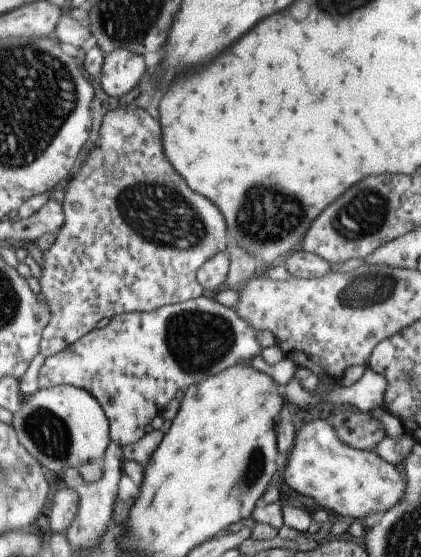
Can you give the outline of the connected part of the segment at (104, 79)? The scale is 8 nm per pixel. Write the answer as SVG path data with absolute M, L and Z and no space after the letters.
M114 49L103 57L97 80L106 95L120 99L120 95L128 93L140 81L142 73L142 57L126 49Z

